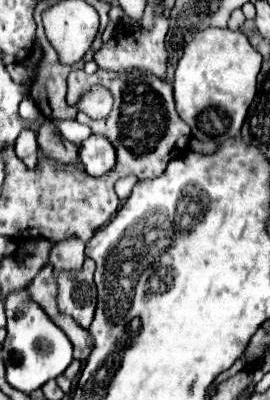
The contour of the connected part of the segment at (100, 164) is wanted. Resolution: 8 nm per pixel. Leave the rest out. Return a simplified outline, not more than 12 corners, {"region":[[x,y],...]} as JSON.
{"region":[[92,135],[80,145],[86,173],[102,177],[116,165],[108,139]]}

